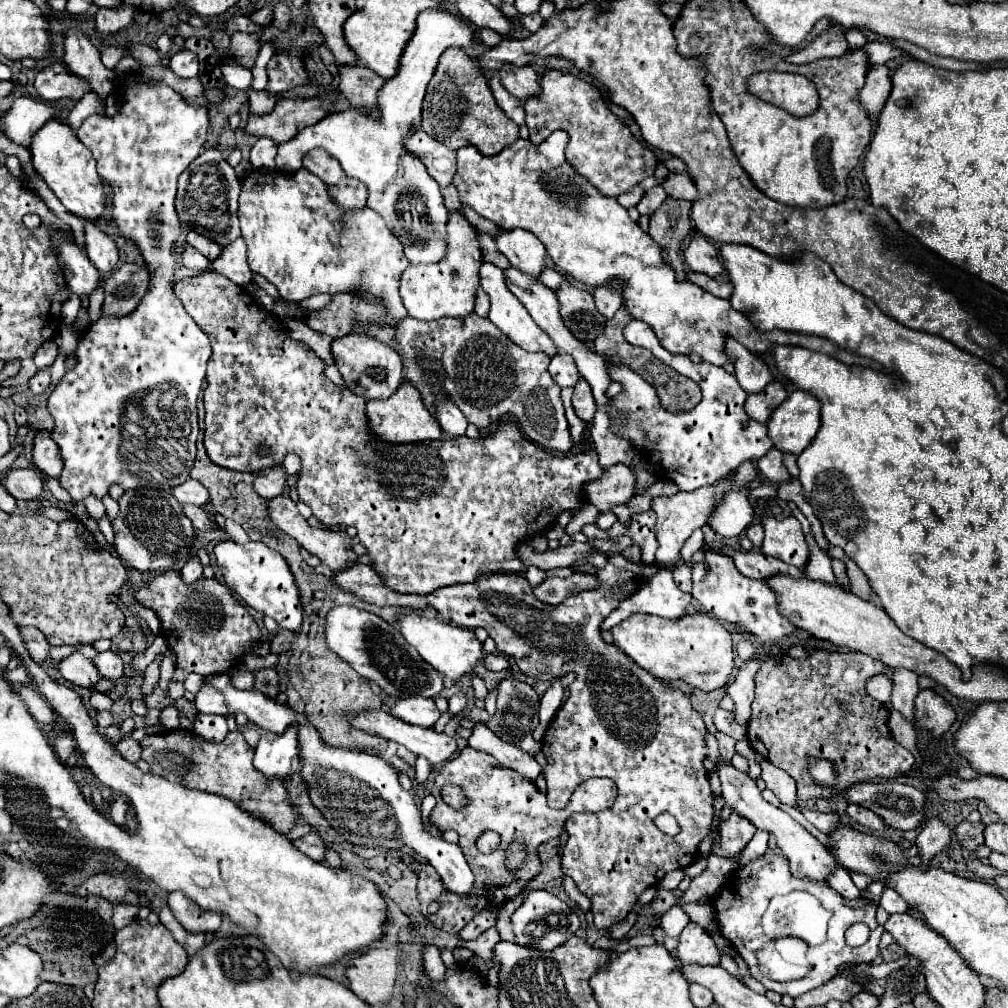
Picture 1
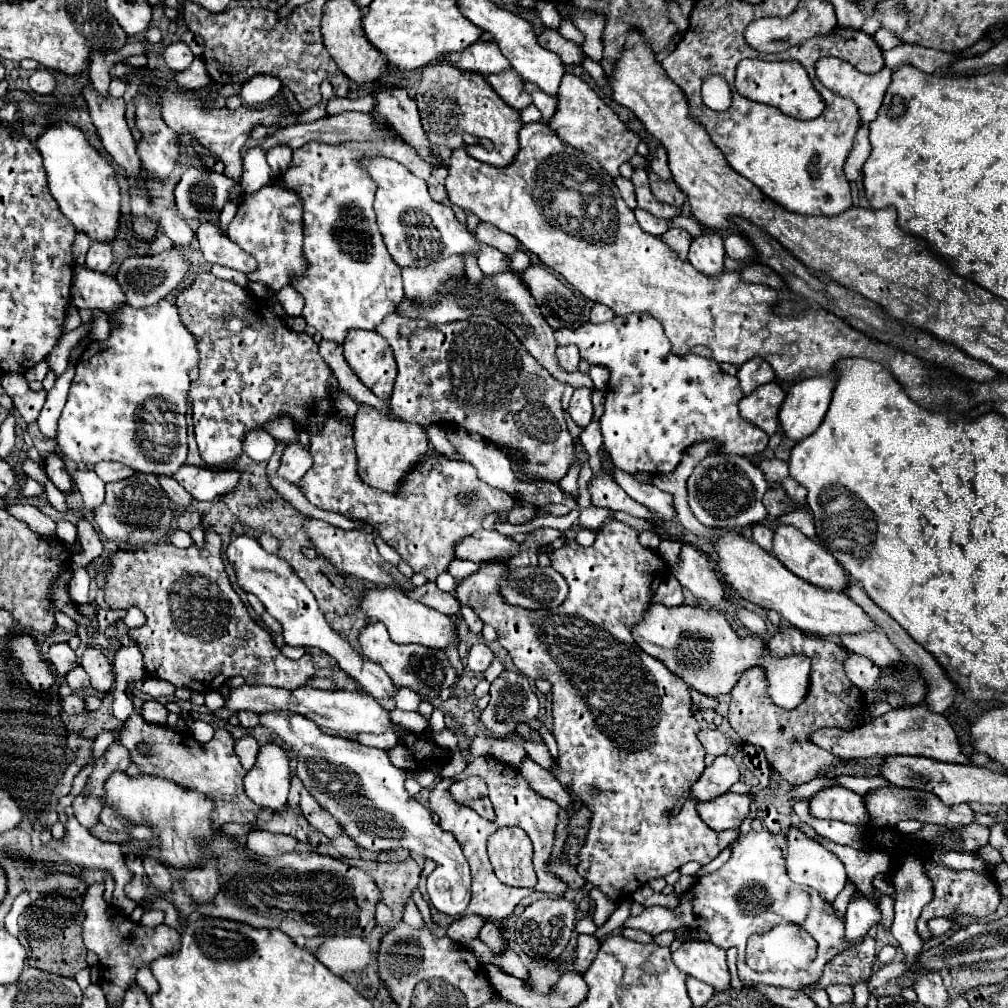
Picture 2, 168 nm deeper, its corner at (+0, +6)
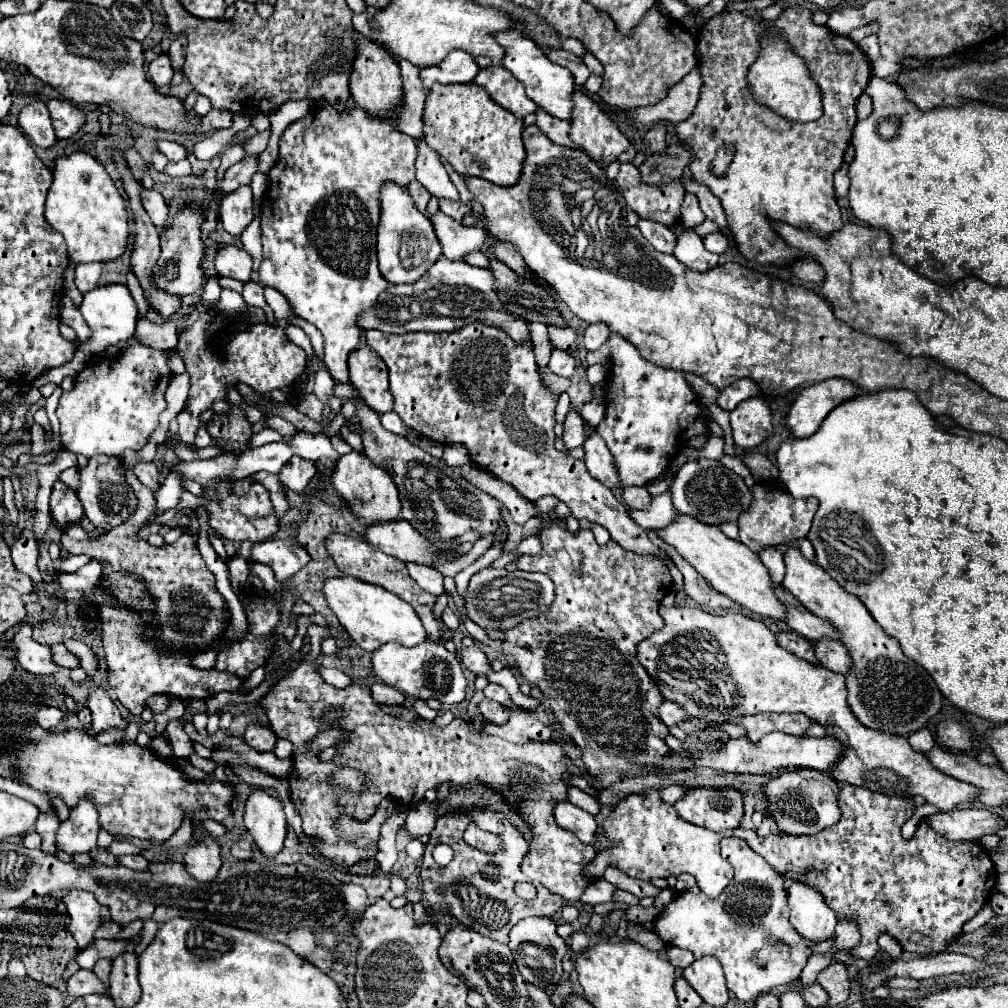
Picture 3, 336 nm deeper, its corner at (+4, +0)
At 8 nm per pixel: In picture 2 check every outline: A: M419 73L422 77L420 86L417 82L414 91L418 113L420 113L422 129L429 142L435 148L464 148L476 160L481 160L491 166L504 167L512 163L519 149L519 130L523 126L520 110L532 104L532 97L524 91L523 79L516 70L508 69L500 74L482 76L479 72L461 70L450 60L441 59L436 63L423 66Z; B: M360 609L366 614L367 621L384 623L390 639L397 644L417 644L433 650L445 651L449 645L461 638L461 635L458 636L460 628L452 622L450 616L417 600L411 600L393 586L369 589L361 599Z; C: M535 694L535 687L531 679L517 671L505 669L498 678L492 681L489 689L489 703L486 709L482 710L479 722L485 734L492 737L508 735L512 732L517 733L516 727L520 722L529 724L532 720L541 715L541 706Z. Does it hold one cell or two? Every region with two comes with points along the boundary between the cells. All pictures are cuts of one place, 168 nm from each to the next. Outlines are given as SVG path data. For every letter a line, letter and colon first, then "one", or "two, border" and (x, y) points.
A: two, border (486, 77), (485, 79), (489, 85), (509, 105), (519, 111)
B: one
C: one

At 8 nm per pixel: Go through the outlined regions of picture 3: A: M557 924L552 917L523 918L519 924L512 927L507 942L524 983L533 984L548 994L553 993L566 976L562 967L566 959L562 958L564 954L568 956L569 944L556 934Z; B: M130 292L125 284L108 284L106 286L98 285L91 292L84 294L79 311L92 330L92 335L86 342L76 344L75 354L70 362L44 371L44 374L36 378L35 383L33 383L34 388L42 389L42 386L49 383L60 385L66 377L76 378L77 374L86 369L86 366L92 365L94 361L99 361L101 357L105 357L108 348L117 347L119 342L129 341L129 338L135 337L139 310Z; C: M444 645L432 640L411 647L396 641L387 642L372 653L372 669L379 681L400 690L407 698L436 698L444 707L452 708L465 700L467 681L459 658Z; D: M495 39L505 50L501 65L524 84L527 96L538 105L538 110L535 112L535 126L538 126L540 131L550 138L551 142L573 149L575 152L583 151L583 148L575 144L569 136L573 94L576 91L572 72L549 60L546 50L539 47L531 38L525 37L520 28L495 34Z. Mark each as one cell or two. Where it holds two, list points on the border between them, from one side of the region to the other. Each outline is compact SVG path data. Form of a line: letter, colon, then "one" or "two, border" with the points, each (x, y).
A: one
B: one
C: one
D: two, border (538, 109), (560, 120), (570, 121)

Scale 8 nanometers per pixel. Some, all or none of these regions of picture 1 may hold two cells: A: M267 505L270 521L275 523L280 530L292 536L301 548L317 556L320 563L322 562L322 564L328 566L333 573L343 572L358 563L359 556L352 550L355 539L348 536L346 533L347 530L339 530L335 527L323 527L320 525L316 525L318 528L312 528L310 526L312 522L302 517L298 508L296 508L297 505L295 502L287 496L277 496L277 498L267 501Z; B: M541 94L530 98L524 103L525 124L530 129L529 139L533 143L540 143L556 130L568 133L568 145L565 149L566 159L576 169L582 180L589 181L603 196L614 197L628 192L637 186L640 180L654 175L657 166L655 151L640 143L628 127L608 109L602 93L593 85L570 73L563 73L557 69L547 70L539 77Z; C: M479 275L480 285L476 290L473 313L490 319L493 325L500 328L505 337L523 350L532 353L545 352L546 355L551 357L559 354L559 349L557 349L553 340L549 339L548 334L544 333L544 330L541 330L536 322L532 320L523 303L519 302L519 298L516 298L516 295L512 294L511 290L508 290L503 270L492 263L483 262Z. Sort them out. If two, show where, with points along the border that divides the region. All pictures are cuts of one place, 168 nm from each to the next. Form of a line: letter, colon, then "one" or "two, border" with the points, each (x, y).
A: one
B: one
C: two, border (480, 285), (488, 297), (489, 308), (487, 316)

